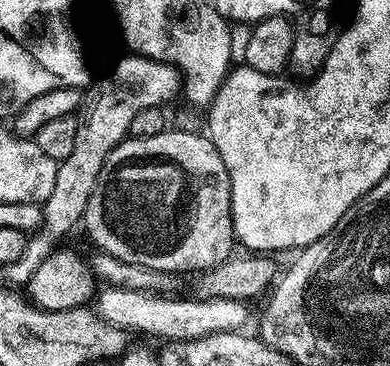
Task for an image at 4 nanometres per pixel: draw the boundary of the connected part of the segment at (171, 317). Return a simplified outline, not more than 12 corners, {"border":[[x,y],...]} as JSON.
{"border":[[104,286],[94,311],[161,341],[238,332],[243,300]]}

